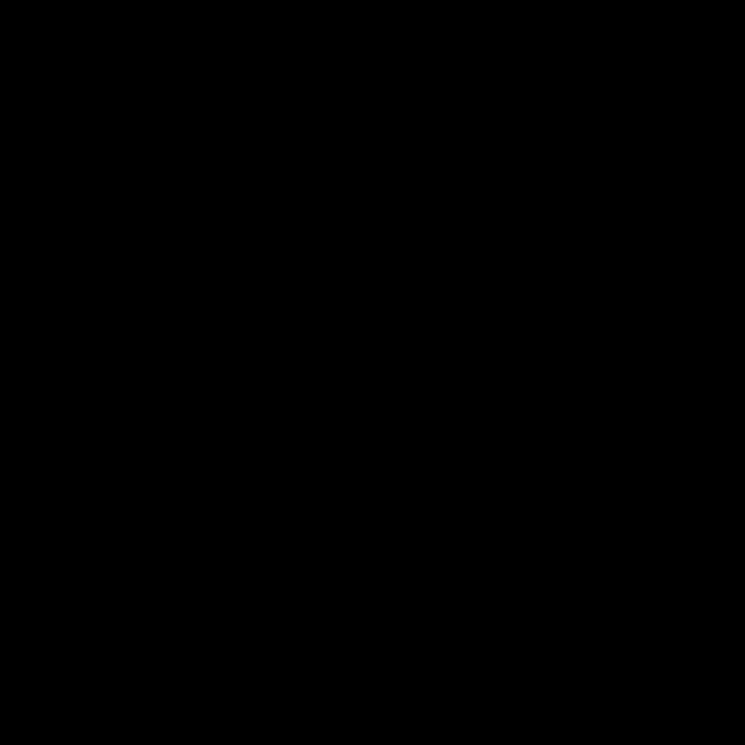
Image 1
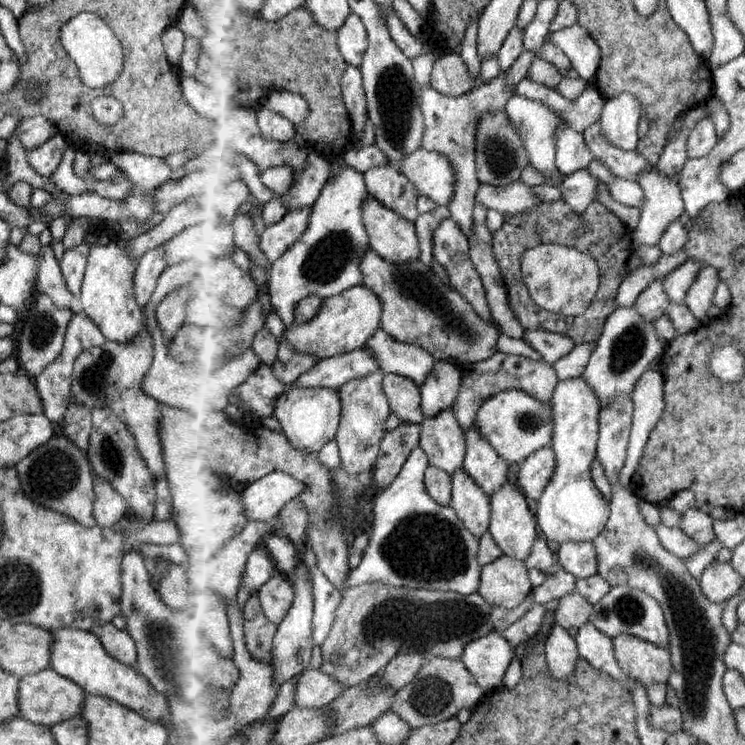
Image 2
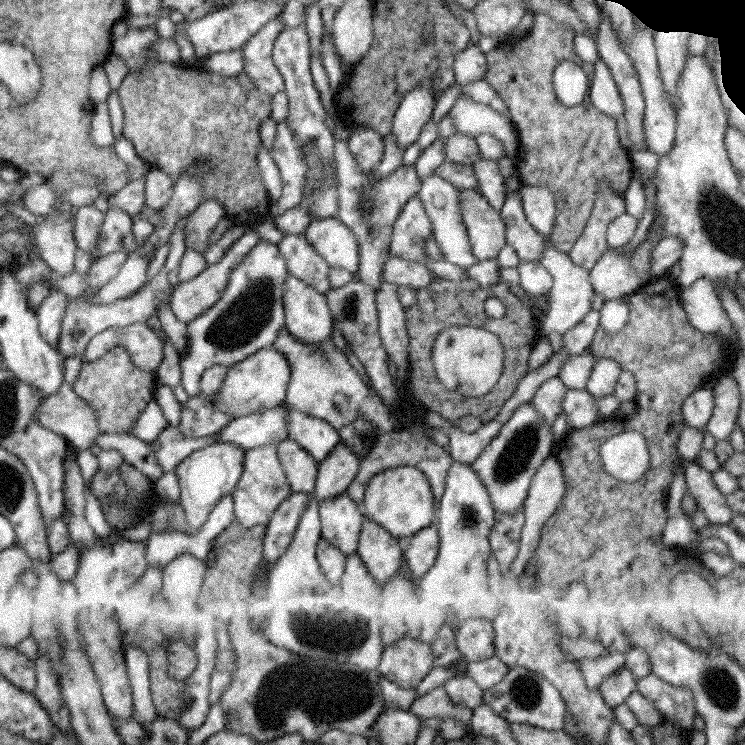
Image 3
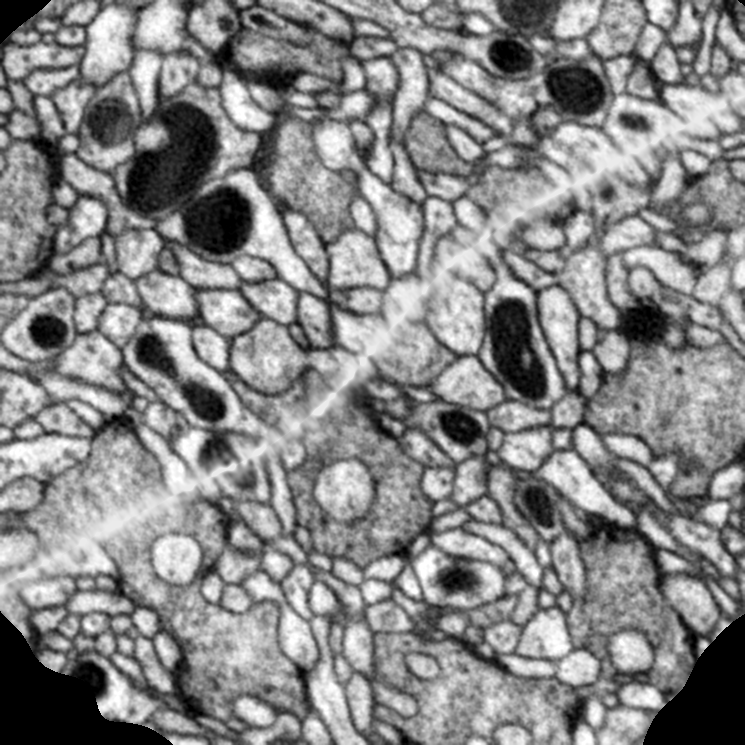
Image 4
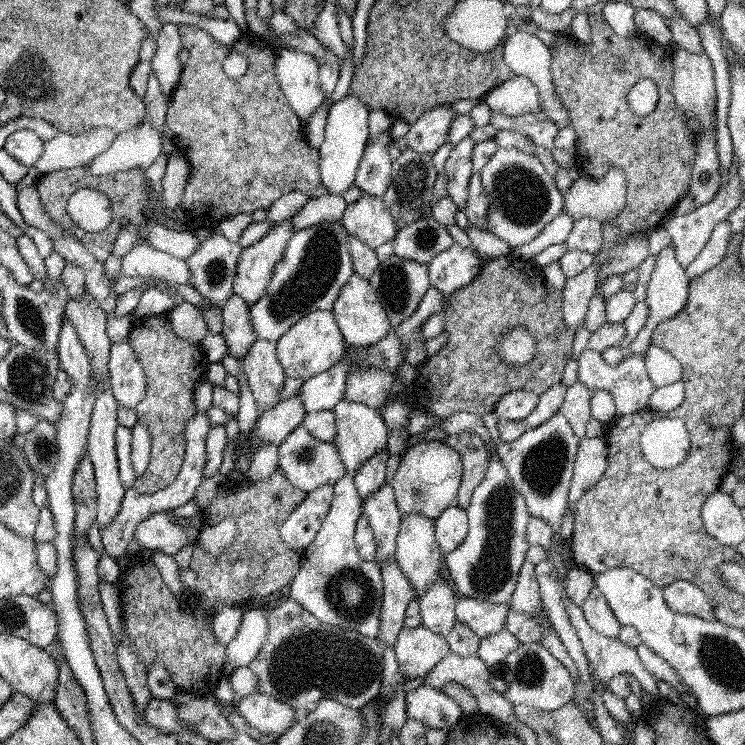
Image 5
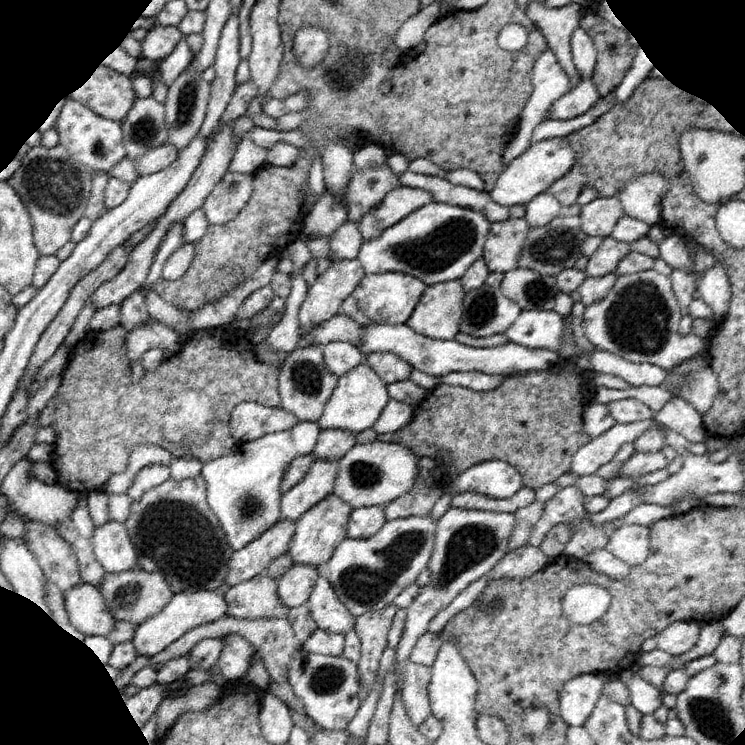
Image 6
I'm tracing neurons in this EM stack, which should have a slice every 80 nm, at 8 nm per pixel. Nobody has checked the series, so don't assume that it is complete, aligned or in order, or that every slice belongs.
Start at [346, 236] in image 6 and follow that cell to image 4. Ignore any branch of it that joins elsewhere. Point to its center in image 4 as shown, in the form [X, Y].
[539, 279]

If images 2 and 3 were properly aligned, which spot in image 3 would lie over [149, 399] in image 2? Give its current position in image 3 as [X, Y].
[48, 430]

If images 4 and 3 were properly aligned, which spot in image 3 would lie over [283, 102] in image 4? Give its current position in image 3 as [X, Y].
[199, 636]

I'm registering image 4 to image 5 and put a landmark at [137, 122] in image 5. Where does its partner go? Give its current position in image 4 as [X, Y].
[742, 311]

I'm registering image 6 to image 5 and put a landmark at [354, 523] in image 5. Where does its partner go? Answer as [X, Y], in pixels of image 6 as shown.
[294, 458]

